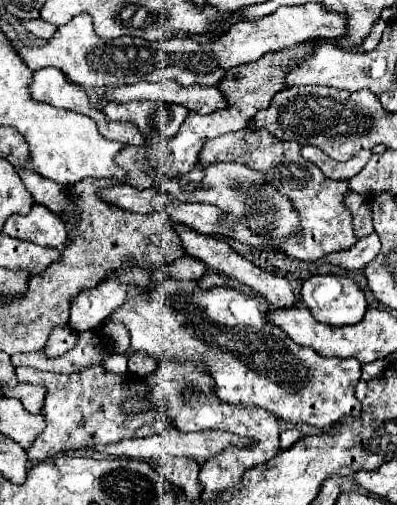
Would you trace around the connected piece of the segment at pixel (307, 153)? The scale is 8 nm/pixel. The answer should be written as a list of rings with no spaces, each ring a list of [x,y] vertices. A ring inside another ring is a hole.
[[[309,145],[301,149],[301,155],[303,155],[307,161],[315,163],[315,165],[323,171],[325,177],[335,179],[335,181],[347,181],[347,179],[355,177],[355,175],[365,167],[365,163],[367,163],[369,157],[371,157],[371,151],[359,151],[355,157],[351,157],[351,159],[345,161],[345,163],[333,161],[333,159],[327,157],[321,149],[309,147]]]

